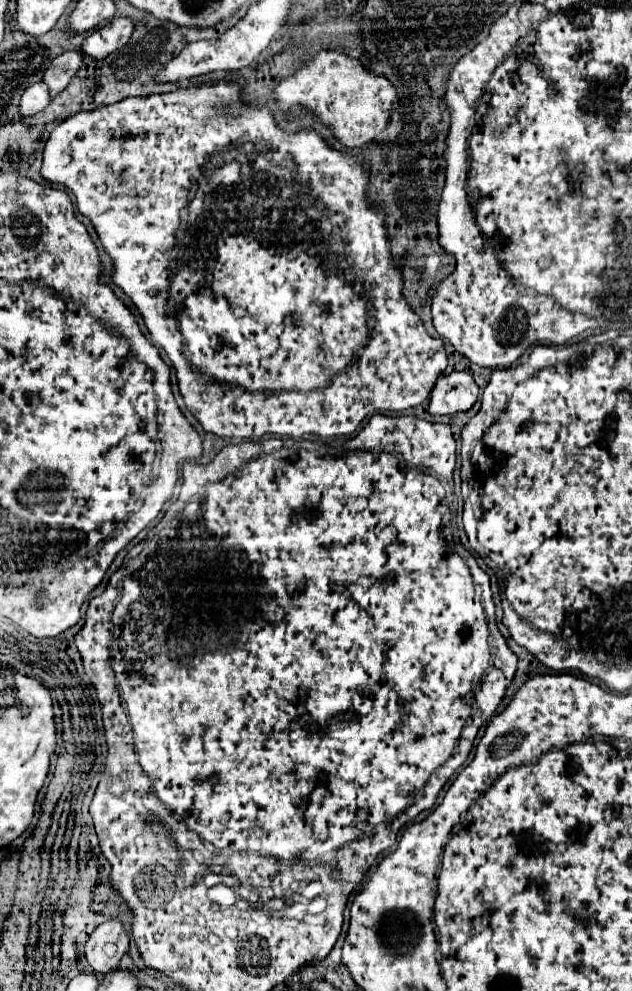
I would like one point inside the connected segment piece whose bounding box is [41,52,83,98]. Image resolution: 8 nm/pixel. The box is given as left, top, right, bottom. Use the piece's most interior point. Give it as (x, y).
(63, 68)

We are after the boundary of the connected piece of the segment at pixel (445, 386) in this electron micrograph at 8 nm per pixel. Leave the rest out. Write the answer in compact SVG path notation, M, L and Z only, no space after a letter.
M469 372L441 376L429 398L429 414L457 414L469 410L479 396L479 386Z

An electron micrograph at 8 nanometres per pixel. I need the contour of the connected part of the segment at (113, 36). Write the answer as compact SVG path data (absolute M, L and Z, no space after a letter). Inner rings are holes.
M117 18L111 20L107 26L103 26L101 30L93 30L81 46L81 52L89 58L93 58L95 62L105 60L109 54L113 54L115 50L123 48L127 44L127 40L133 34L133 20L131 18Z

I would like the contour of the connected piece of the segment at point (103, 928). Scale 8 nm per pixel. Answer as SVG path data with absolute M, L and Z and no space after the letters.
M119 920L103 922L85 946L85 958L93 972L107 974L119 966L119 960L129 950L129 934Z

